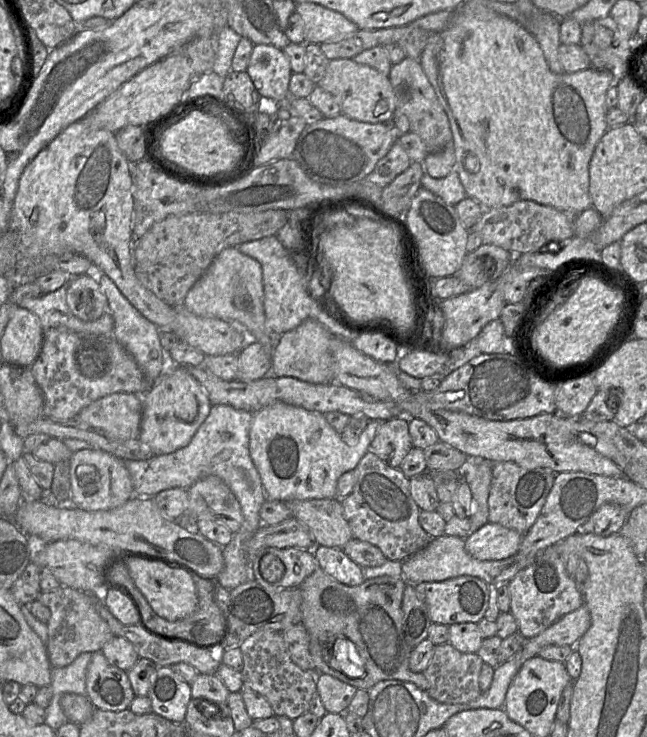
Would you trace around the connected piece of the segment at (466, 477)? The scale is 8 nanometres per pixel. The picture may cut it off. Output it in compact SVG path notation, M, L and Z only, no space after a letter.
M468 457L467 462L464 464L464 468L461 469L462 480L468 484L473 497L473 512L469 518L470 532L475 532L488 522L488 497L492 480L493 465L493 462L485 459L471 459Z

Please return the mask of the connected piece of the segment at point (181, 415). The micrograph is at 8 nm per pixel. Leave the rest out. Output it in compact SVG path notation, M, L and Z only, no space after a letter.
M171 365L166 368L161 377L152 383L142 400L143 414L138 438L151 448L154 456L169 454L186 447L212 408L205 389L185 365Z

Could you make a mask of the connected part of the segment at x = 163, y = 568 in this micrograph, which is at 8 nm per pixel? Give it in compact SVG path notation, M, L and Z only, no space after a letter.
M135 555L122 557L119 564L125 567L127 575L132 577L137 589L161 618L176 621L187 617L196 609L198 598L191 574L165 562Z

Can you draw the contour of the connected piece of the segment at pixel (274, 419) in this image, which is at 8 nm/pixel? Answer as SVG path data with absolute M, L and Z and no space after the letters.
M275 402L253 413L249 451L261 478L265 500L288 502L336 498L339 477L357 467L369 451L381 422L370 420L357 445L348 446L323 413L285 402Z

